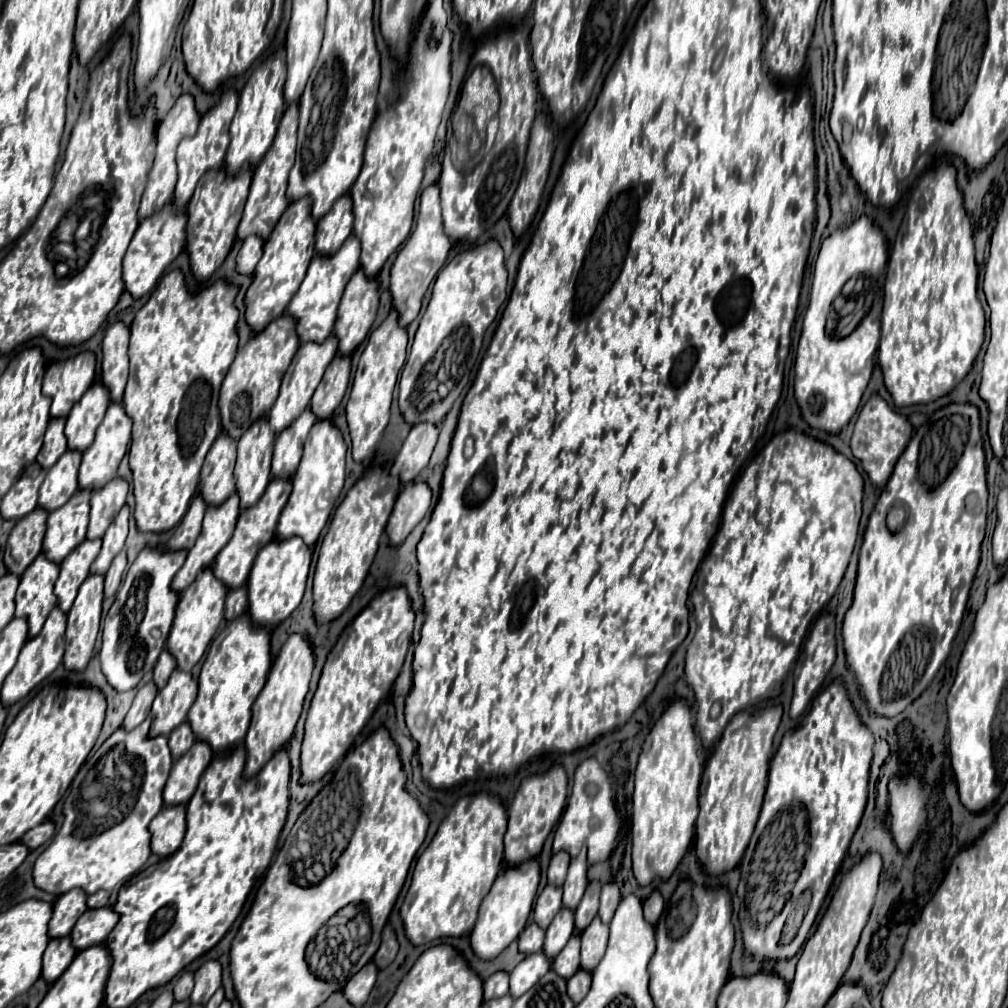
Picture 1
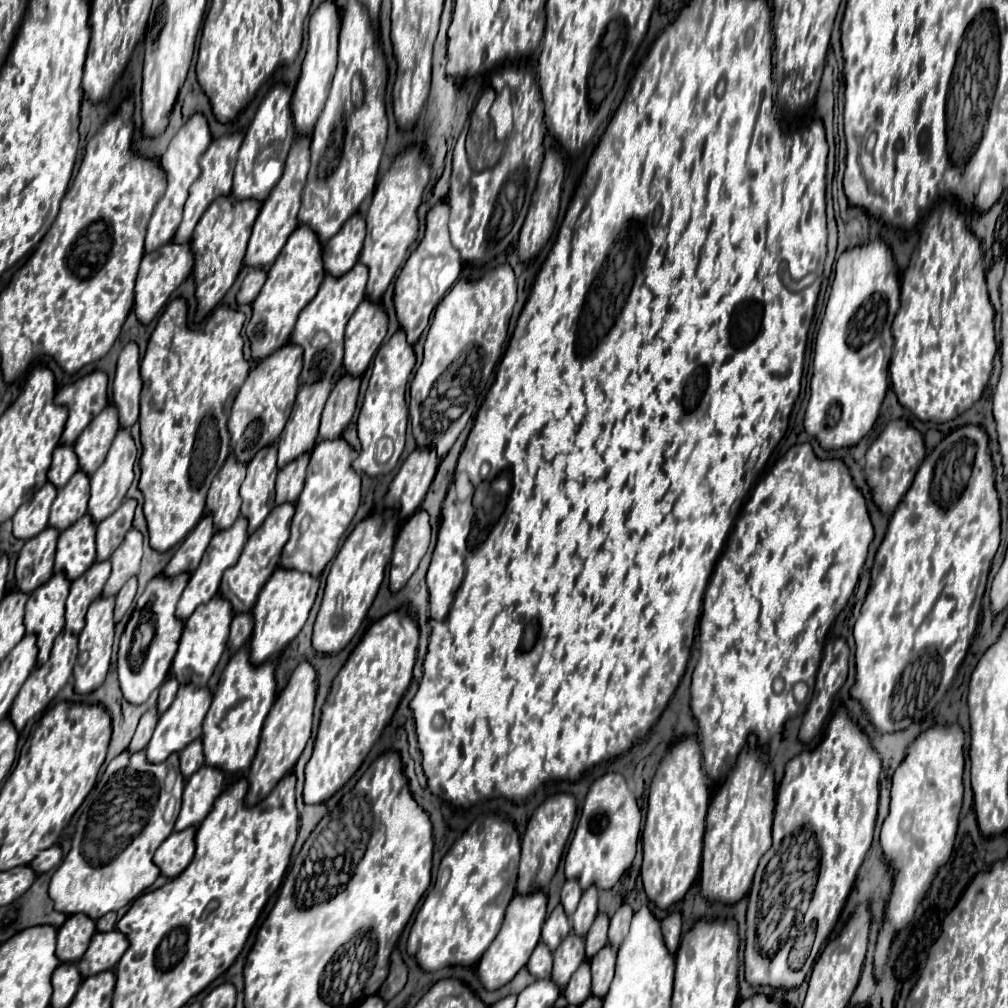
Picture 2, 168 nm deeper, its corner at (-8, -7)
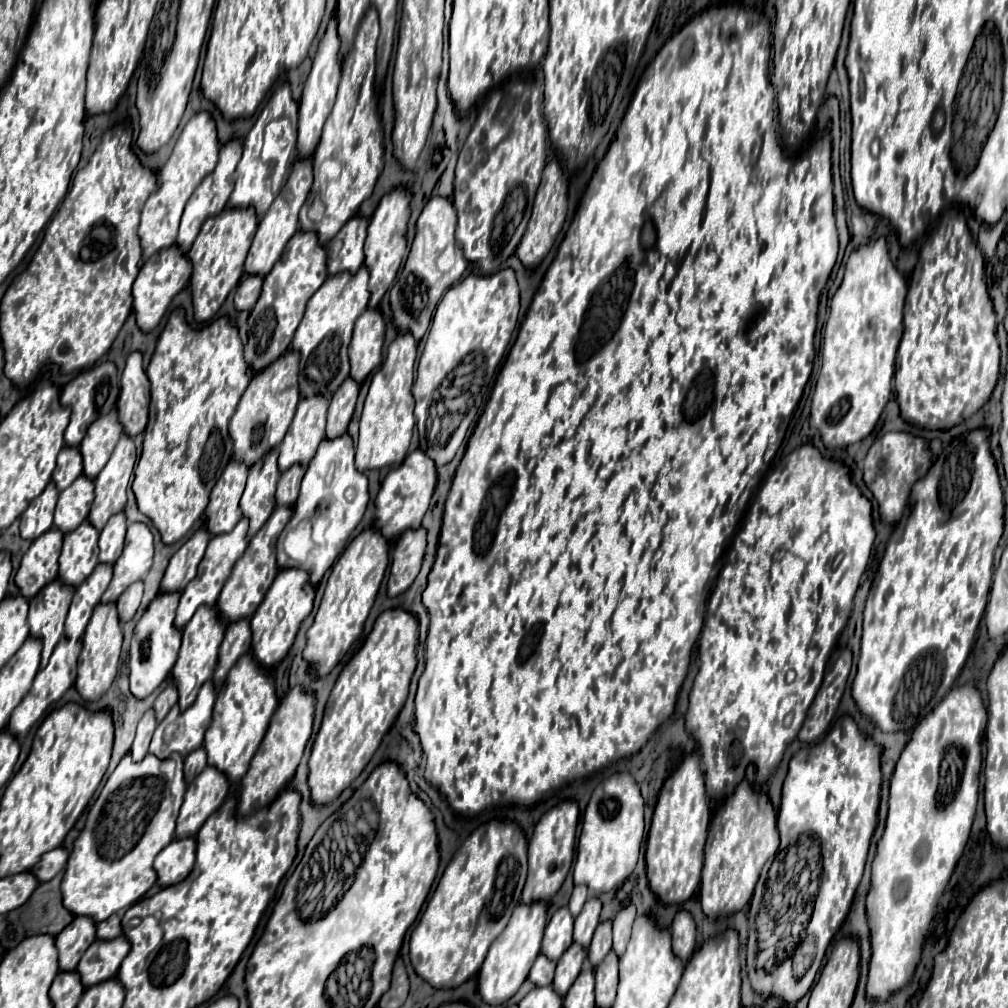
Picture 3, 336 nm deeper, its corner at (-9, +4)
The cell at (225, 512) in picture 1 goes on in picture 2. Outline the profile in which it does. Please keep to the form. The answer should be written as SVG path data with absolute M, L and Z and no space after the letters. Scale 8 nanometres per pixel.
M241 516L241 518L237 518L237 522L235 522L231 528L221 530L221 532L217 532L217 534L211 538L211 542L209 542L209 546L207 546L207 550L205 550L205 556L203 556L199 568L195 570L195 574L191 574L191 580L189 580L189 584L187 584L187 588L185 588L183 596L181 596L181 600L179 600L179 604L177 604L177 616L179 616L179 620L187 620L187 618L195 612L195 608L197 608L199 604L207 604L213 596L219 594L221 576L223 576L223 572L225 572L227 568L231 568L231 566L237 564L237 560L239 560L239 556L241 556L241 550L243 550L245 542L247 542L247 536L249 536L249 534L247 534L247 520Z

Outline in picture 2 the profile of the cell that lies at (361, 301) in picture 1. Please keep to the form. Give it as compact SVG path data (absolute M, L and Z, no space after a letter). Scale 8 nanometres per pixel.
M363 300L351 316L345 332L345 372L361 376L377 354L387 334L387 314L379 304Z

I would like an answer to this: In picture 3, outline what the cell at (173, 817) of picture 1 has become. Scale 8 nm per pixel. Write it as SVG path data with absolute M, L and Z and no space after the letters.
M184 837L184 839L172 839L154 859L154 869L158 873L158 883L162 887L180 883L194 865L194 851L196 851L196 839Z

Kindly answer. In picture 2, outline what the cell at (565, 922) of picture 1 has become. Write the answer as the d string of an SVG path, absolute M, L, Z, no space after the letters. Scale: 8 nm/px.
M571 932L555 950L553 956L555 956L555 964L553 964L551 980L555 980L555 984L563 990L569 984L573 972L579 968L579 964L585 962L585 940Z

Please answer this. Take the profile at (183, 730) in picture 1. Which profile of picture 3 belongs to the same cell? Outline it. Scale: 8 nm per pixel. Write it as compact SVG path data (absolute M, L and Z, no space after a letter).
M198 747L184 757L186 781L192 781L204 767L206 767L206 753L204 753L204 747Z

